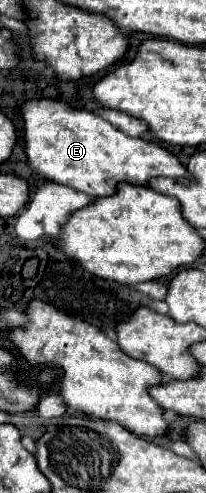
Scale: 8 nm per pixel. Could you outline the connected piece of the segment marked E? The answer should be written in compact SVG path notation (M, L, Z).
M26 100L20 106L24 118L24 146L28 166L42 178L70 186L92 198L114 194L118 182L146 186L154 176L182 178L188 176L186 168L174 154L155 142L132 138L112 126L108 120L94 116L88 110L70 108L60 100Z

